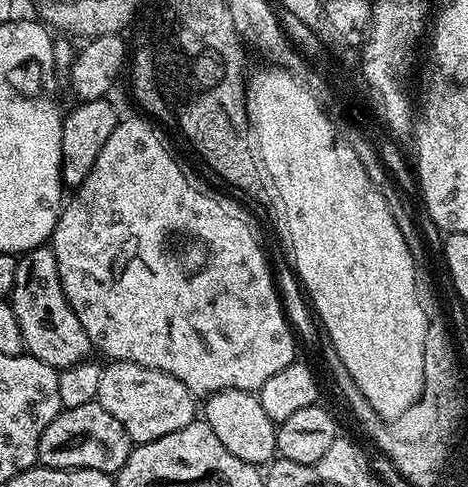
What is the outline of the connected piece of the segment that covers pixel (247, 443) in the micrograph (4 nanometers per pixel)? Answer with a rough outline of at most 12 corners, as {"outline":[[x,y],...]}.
{"outline":[[222,388],[202,419],[229,454],[276,459],[277,424],[256,393]]}

